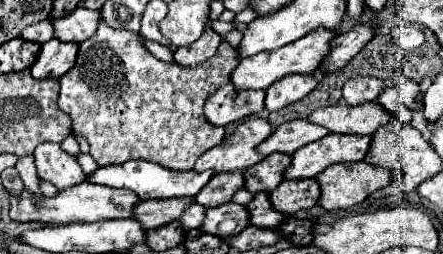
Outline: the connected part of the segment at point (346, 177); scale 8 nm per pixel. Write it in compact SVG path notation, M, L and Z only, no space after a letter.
M359 161L331 165L315 179L321 185L319 205L331 211L363 203L371 193L387 187L387 183L393 179L393 173L385 167Z

